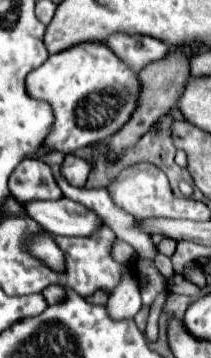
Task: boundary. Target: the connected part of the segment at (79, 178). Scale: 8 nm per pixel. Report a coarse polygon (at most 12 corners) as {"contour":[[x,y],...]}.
{"contour":[[67,154],[61,170],[69,184],[81,188],[91,166],[75,154]]}

